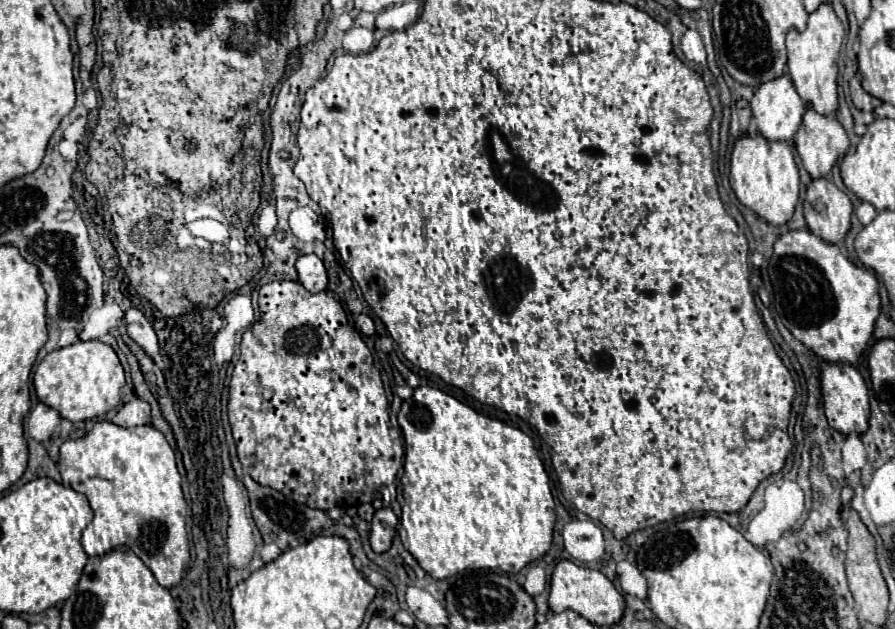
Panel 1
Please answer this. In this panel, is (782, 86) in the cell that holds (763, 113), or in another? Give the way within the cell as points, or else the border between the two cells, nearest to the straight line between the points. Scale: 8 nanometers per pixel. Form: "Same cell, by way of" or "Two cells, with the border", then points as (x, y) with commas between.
Same cell, by way of (768, 112)

